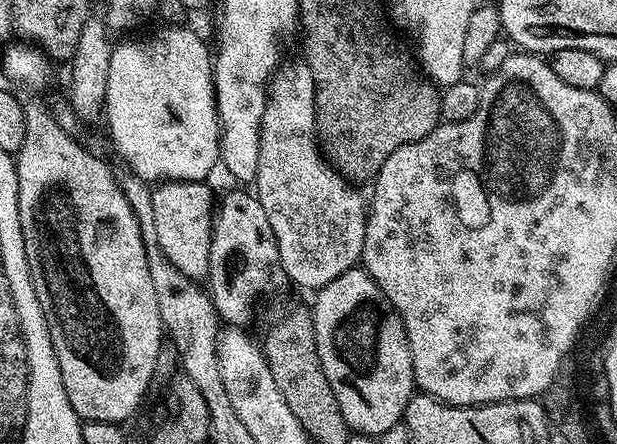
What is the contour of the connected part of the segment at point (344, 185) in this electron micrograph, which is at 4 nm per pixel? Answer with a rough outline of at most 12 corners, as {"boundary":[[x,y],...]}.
{"boundary":[[281,66],[254,194],[289,284],[360,263],[365,196],[322,154],[316,82]]}

